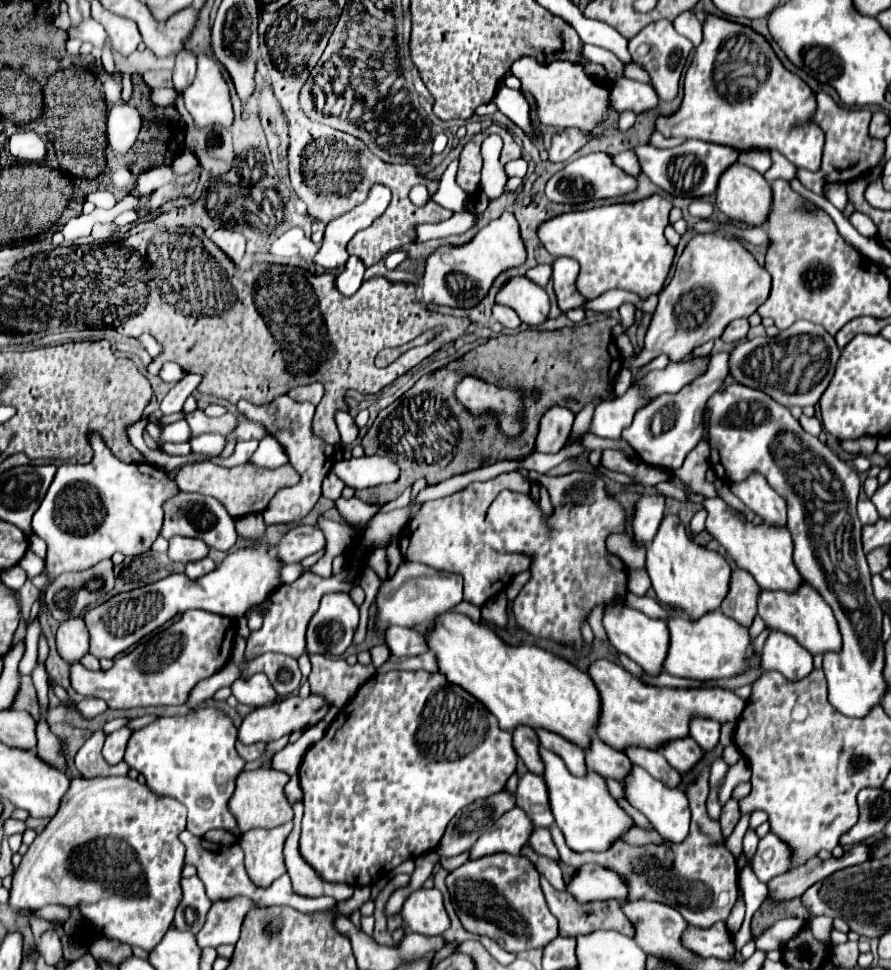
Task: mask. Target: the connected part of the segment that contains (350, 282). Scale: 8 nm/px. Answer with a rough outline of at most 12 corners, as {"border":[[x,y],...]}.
{"border":[[349,256],[337,276],[339,292],[353,296],[363,282],[365,264]]}

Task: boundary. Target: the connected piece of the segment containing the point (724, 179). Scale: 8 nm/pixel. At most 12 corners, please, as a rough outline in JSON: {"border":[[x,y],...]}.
{"border":[[741,162],[721,174],[715,196],[727,218],[761,226],[771,186]]}

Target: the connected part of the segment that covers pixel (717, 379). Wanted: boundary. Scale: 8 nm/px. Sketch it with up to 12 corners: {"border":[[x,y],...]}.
{"border":[[727,352],[703,376],[657,396],[621,434],[649,466],[675,470],[703,438],[705,402]]}

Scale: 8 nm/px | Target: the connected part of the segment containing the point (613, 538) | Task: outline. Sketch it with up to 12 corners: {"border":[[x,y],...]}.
{"border":[[609,534],[607,552],[619,556],[629,570],[645,566],[647,546],[631,534]]}

